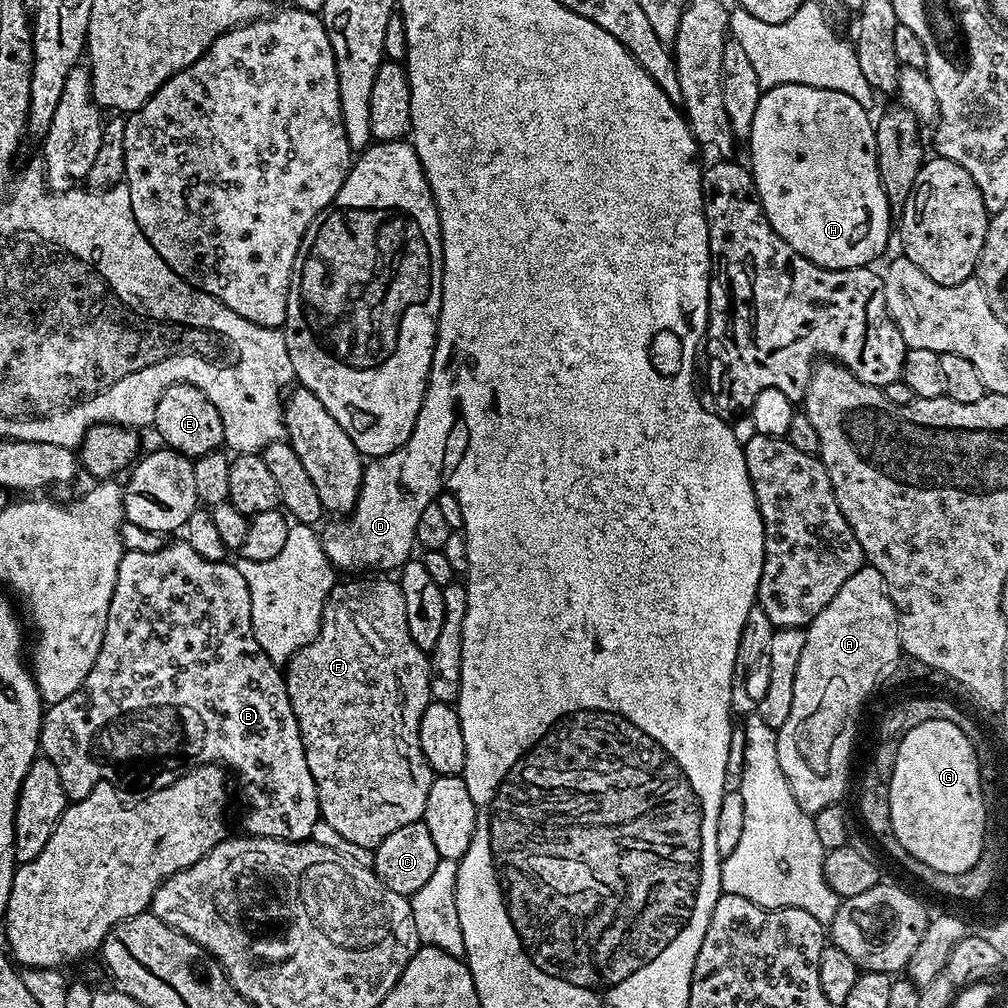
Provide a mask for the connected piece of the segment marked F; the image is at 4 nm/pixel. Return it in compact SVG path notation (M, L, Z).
M344 579L333 584L328 601L324 603L324 613L320 619L320 633L305 648L295 652L288 661L286 683L290 706L298 718L298 726L302 734L306 766L310 766L310 774L314 774L314 782L318 786L321 821L334 826L334 830L338 830L338 834L342 834L342 838L346 838L346 842L354 842L363 848L375 850L388 835L394 833L394 830L419 821L426 810L426 794L430 794L434 773L432 767L426 762L426 758L422 754L422 746L418 742L418 722L422 722L422 714L426 710L426 706L433 701L430 694L429 657L414 642L414 638L410 638L410 626L406 622L406 598L402 598L402 590L395 579Z

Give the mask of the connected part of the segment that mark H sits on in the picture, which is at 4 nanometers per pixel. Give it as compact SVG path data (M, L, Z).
M783 84L761 91L758 110L754 112L754 126L746 141L748 152L752 155L750 171L756 178L756 193L760 199L762 210L770 222L770 226L798 254L802 254L810 262L823 268L863 268L871 265L875 256L884 252L888 244L888 231L893 231L894 217L888 210L886 194L882 190L882 182L878 174L878 158L876 157L876 130L873 117L850 94L842 94L838 90L822 90L818 86L802 86L801 84Z

